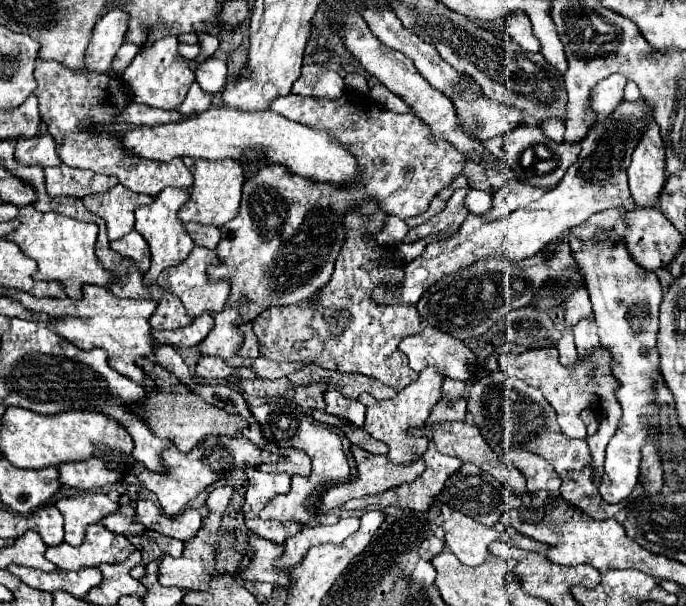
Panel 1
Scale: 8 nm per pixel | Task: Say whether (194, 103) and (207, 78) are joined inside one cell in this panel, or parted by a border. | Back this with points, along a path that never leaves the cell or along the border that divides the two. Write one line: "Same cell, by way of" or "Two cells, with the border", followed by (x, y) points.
Two cells, with the border (196, 80), (197, 83), (199, 83), (199, 85), (201, 86), (201, 89), (206, 94), (212, 95), (216, 98)

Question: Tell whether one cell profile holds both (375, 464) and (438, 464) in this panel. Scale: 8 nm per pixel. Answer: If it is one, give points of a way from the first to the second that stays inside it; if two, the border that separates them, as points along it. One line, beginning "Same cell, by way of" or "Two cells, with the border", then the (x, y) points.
Two cells, with the border (361, 499), (366, 496), (377, 496), (393, 487), (399, 487), (399, 485), (416, 481), (426, 469), (423, 456)

